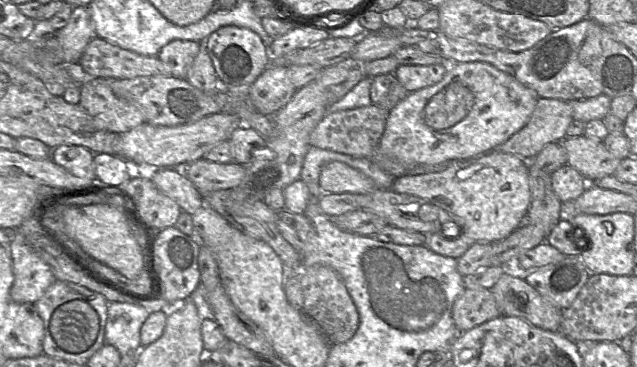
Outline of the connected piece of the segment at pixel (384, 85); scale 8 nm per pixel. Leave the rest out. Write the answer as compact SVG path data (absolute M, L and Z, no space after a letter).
M394 73L381 74L372 78L370 99L372 104L380 108L390 111L408 94Z

